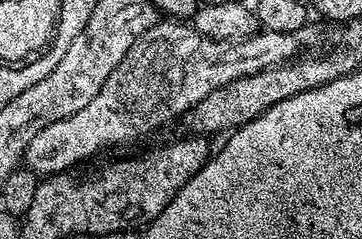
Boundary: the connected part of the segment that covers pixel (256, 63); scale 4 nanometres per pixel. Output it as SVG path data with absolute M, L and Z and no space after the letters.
M173 19L159 20L157 25L144 31L144 35L140 35L140 39L136 39L136 43L132 43L128 55L124 55L120 67L116 67L116 71L112 71L112 75L108 75L108 83L104 83L104 87L100 87L100 95L96 95L96 99L92 99L92 103L87 103L81 111L76 111L76 115L68 115L68 119L59 119L49 127L44 127L44 131L38 132L32 138L32 143L28 143L26 148L25 168L37 173L39 178L73 170L75 167L81 166L78 165L81 161L96 156L101 149L106 149L109 145L118 145L121 141L132 140L133 137L142 137L145 133L150 133L153 129L168 124L169 121L177 122L193 105L200 103L200 99L212 95L212 91L216 91L236 79L256 75L268 67L283 65L285 61L290 61L299 55L309 54L311 51L325 50L331 40L331 26L321 20L318 21L311 20L296 31L268 29L253 33L248 39L217 41L200 35L200 31L195 29L193 24Z

